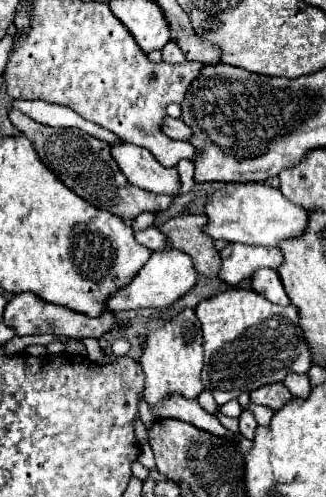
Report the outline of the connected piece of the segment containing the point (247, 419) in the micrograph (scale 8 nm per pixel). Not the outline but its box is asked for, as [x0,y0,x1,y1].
[239,409,257,439]

